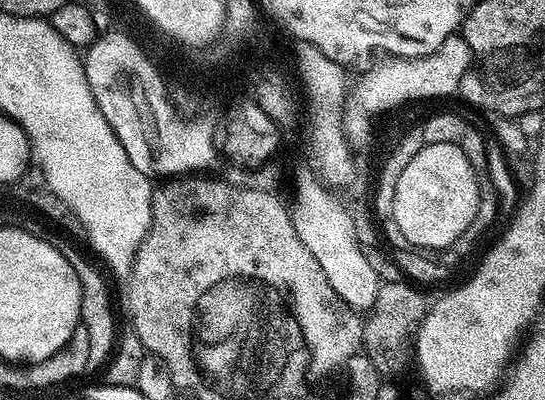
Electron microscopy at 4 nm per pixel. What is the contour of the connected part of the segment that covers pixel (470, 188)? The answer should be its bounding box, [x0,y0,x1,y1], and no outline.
[393,142,481,249]

